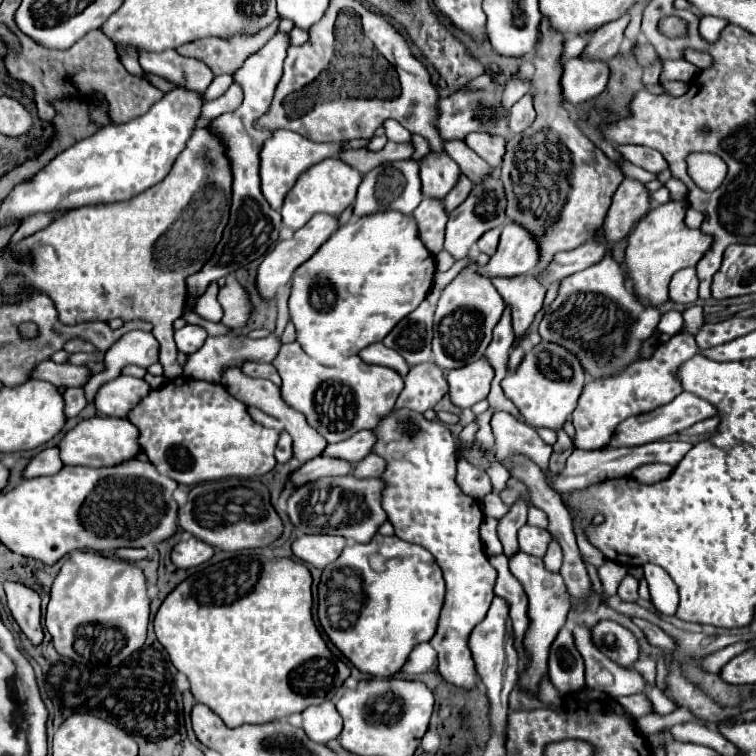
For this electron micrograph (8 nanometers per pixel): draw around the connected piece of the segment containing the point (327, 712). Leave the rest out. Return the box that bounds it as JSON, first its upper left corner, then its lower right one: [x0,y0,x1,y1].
[303,703,343,743]

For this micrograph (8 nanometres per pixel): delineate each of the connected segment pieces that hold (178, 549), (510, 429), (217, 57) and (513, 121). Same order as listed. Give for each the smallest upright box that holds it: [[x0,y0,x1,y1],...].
[[171,537,213,569],[490,411,547,475],[177,19,279,75],[509,95,535,133]]

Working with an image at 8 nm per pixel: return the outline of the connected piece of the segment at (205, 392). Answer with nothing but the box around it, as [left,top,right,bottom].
[127,377,279,485]

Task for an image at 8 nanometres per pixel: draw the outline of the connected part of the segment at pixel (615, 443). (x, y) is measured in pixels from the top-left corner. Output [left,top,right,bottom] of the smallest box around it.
[609,391,717,447]

